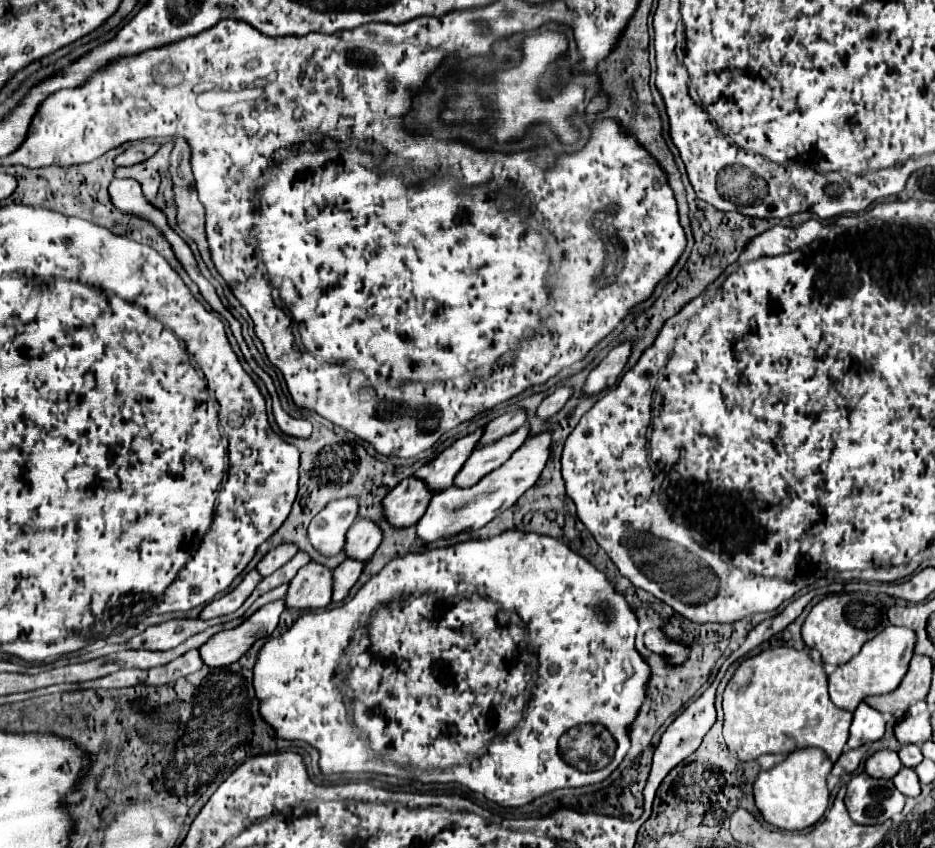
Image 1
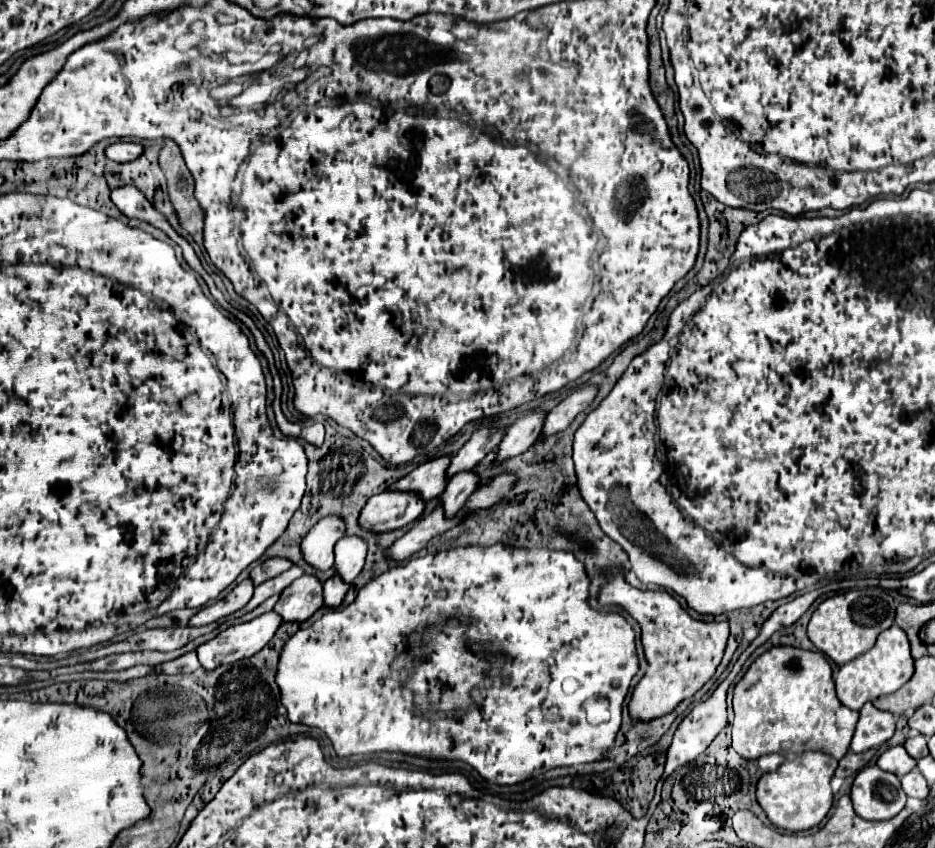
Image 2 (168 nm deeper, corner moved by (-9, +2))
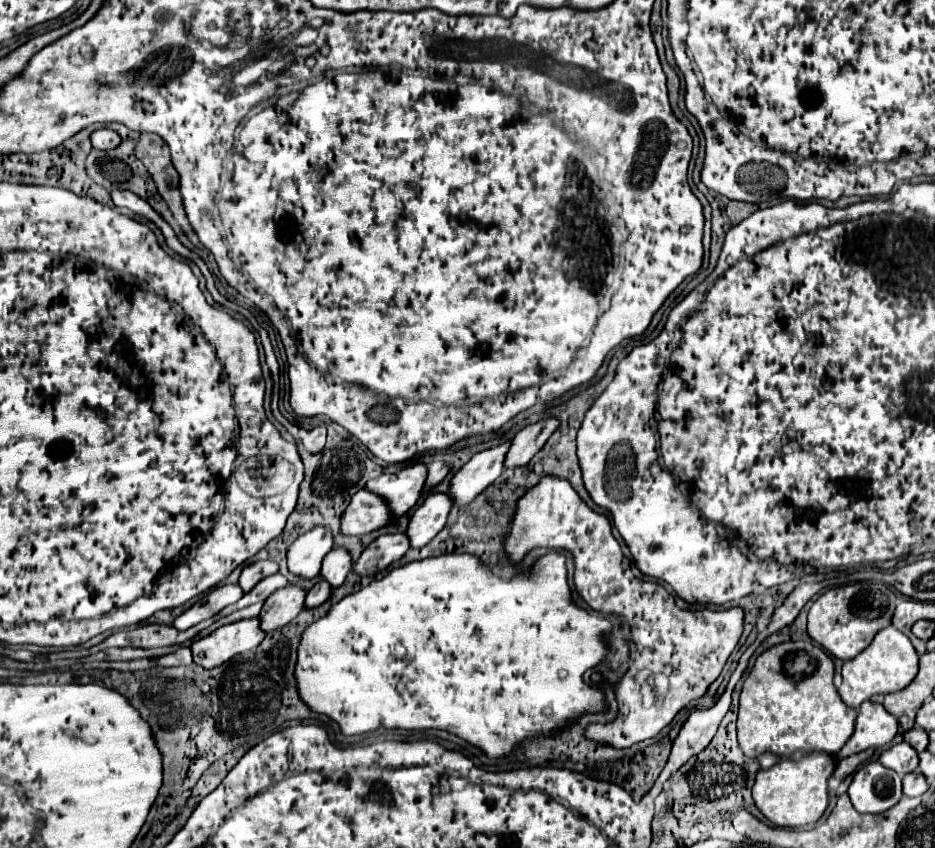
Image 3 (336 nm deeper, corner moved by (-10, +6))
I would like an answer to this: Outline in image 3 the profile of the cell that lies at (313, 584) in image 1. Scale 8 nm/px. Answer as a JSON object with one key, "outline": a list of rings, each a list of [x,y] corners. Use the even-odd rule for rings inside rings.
{"outline":[[[293,584],[273,592],[259,614],[261,628],[269,632],[289,624],[305,608],[305,596],[307,596],[307,590]]]}

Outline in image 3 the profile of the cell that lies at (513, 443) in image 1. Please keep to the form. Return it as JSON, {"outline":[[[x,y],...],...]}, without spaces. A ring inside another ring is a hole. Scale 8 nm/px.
{"outline":[[[429,494],[427,500],[413,512],[407,528],[407,536],[411,540],[411,548],[425,546],[431,542],[445,526],[449,510],[453,504],[449,504],[449,494]]]}

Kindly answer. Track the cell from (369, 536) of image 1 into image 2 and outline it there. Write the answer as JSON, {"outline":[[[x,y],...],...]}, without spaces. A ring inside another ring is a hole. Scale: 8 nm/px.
{"outline":[[[344,536],[336,542],[334,554],[336,554],[336,562],[334,562],[336,574],[344,582],[350,584],[360,574],[360,570],[364,566],[366,542],[358,536]]]}

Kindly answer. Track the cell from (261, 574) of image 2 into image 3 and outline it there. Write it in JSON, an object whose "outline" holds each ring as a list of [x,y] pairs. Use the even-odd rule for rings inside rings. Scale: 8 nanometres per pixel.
{"outline":[[[259,560],[259,562],[253,562],[249,566],[243,568],[241,572],[241,578],[239,578],[239,586],[249,592],[257,582],[261,582],[263,578],[271,576],[271,574],[277,574],[279,572],[279,566],[273,562],[273,560]]]}

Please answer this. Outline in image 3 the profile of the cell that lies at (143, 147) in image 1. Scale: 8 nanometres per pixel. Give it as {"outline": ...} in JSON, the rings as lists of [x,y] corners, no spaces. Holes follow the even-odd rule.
{"outline":[[[109,128],[97,130],[91,134],[91,144],[93,148],[99,148],[99,150],[111,150],[111,148],[117,148],[117,144],[121,144],[121,136]]]}

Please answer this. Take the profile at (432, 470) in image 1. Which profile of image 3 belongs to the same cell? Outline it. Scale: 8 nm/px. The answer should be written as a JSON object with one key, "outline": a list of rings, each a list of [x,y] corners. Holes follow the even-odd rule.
{"outline":[[[415,464],[395,474],[383,474],[375,480],[369,480],[365,488],[383,496],[391,504],[393,516],[403,516],[421,498],[425,480],[427,480],[427,466]]]}

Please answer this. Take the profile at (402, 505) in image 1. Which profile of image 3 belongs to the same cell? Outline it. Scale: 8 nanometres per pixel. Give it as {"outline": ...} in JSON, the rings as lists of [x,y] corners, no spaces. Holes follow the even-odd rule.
{"outline":[[[361,490],[353,496],[345,516],[341,518],[341,532],[347,536],[361,536],[387,526],[391,520],[389,504],[381,496]]]}

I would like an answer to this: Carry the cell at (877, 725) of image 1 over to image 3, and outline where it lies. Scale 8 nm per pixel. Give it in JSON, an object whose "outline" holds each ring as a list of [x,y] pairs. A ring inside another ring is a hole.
{"outline":[[[865,702],[857,712],[855,732],[849,742],[841,748],[839,758],[863,752],[867,748],[879,748],[893,740],[897,734],[897,720],[881,704]]]}

